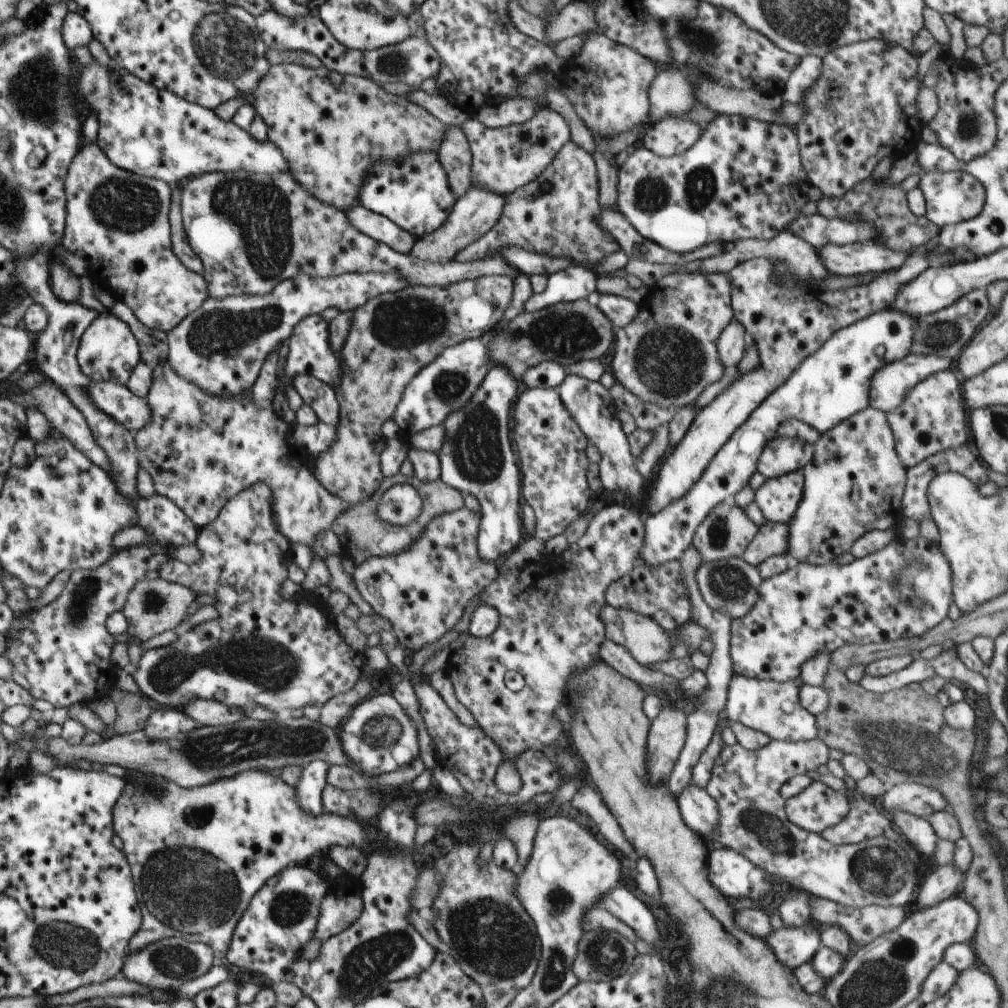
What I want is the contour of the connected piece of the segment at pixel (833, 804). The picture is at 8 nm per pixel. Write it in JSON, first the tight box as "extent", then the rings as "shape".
{"extent":[785,781,850,834],"shape":[[[814,781],[785,801],[788,820],[805,831],[818,834],[844,820],[850,809],[846,795],[820,781]]]}

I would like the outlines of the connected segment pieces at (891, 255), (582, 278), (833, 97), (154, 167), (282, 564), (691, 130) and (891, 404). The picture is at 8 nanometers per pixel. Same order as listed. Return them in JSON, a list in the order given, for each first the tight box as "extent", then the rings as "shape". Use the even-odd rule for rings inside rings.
[{"extent":[817,239,912,276],"shape":[[[872,239],[845,245],[828,243],[817,248],[820,262],[827,271],[842,276],[896,270],[912,251],[893,251]]]},{"extent":[525,264,597,311],"shape":[[[576,264],[551,273],[547,278],[547,287],[540,294],[534,293],[526,301],[525,311],[541,311],[559,302],[586,299],[597,290],[597,277],[594,271]]]},{"extent":[792,38,924,198],"shape":[[[874,38],[846,45],[846,48],[828,50],[827,55],[822,58],[823,71],[821,72],[820,78],[807,93],[806,100],[802,103],[807,108],[807,115],[802,119],[802,122],[792,126],[792,129],[796,133],[799,142],[801,163],[806,169],[807,178],[812,186],[822,191],[823,196],[827,196],[828,198],[842,196],[856,183],[868,179],[882,158],[888,157],[892,160],[896,160],[916,150],[917,144],[922,140],[921,134],[924,126],[924,123],[918,116],[918,109],[916,106],[916,95],[918,94],[919,88],[922,86],[922,82],[919,82],[917,79],[918,62],[916,59],[917,58],[901,44],[897,42],[884,42],[882,39]]]},{"extent":[79,62,289,186],"shape":[[[97,62],[80,67],[79,95],[83,96],[88,114],[93,110],[98,113],[96,144],[121,169],[174,186],[215,170],[244,169],[271,175],[289,171],[289,164],[273,142],[258,142],[234,121],[216,116],[214,110],[184,100],[168,89],[149,85],[133,74],[122,76]]]},{"extent":[131,481,364,713],"shape":[[[264,481],[238,492],[226,502],[216,520],[200,530],[195,544],[201,552],[197,563],[189,565],[170,559],[162,565],[159,574],[164,580],[185,586],[199,595],[215,596],[220,616],[196,625],[175,642],[149,649],[141,656],[131,675],[140,693],[155,707],[180,710],[196,699],[218,701],[242,710],[261,706],[275,713],[308,705],[322,707],[331,698],[348,692],[361,677],[364,657],[341,637],[333,618],[326,618],[306,600],[286,600],[280,594],[282,583],[289,578],[291,542],[279,531],[273,500],[272,489]]]},{"extent":[642,118,702,157],"shape":[[[665,118],[651,122],[642,133],[642,142],[654,154],[669,157],[686,152],[700,138],[702,128],[688,118]]]},{"extent":[869,353,953,414],"shape":[[[908,353],[897,361],[890,364],[883,364],[882,368],[879,368],[872,375],[869,382],[869,406],[876,410],[882,410],[886,414],[896,410],[907,397],[907,394],[923,380],[926,380],[927,376],[934,374],[938,371],[943,371],[948,368],[952,368],[953,364],[949,358],[941,357],[935,354],[931,355],[915,355],[914,353]]]}]

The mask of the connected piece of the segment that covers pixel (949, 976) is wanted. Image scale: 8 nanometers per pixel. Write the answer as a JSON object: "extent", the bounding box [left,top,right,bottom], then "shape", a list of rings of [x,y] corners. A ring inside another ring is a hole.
{"extent":[917,962,959,1006],"shape":[[[947,962],[938,963],[923,982],[917,1000],[924,1006],[934,1002],[938,997],[944,996],[954,986],[959,973]]]}

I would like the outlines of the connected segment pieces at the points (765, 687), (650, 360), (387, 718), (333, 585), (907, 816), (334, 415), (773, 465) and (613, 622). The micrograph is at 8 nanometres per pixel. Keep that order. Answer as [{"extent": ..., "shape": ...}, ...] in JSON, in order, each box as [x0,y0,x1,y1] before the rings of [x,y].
[{"extent":[722,674,817,741],"shape":[[[733,674],[731,683],[727,690],[727,701],[722,710],[722,715],[730,720],[741,722],[754,730],[767,734],[771,739],[781,741],[811,741],[817,738],[817,720],[805,708],[801,707],[799,701],[800,686],[803,682],[798,679],[779,683],[773,680],[760,680]]]},{"extent":[613,272,734,408],"shape":[[[723,272],[668,273],[655,282],[653,291],[638,305],[638,316],[628,326],[616,329],[613,375],[618,383],[622,383],[642,400],[666,408],[680,408],[694,403],[708,384],[721,379],[725,369],[718,358],[717,340],[724,328],[734,320],[730,279]]]},{"extent":[337,694,419,775],"shape":[[[378,694],[363,700],[337,731],[343,751],[366,775],[394,772],[419,757],[417,726],[392,695]]]},{"extent":[324,554,375,614],"shape":[[[330,554],[324,560],[328,571],[330,572],[330,582],[328,586],[332,591],[340,591],[346,594],[352,604],[356,605],[361,614],[375,614],[374,609],[362,598],[362,595],[356,590],[353,578],[344,572],[341,565],[342,555]]]},{"extent":[892,811,939,860],"shape":[[[904,811],[893,812],[892,816],[894,824],[902,831],[902,836],[922,858],[927,860],[928,857],[933,856],[939,838],[927,819]]]},{"extent":[292,373,340,425],"shape":[[[304,373],[292,380],[303,402],[309,404],[318,415],[319,422],[337,425],[339,423],[340,405],[334,388],[311,374]]]},{"extent":[757,436,815,479],"shape":[[[776,436],[759,456],[757,471],[766,479],[802,469],[813,459],[815,446],[796,437]]]},{"extent":[600,604,676,667],"shape":[[[608,604],[602,608],[600,616],[605,624],[605,638],[625,646],[634,657],[634,660],[637,660],[641,665],[646,667],[649,664],[671,658],[670,650],[672,650],[676,640],[675,636],[665,632],[652,617],[628,609],[612,607]]]}]

